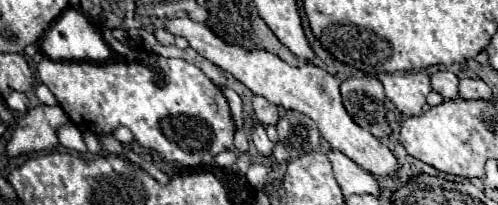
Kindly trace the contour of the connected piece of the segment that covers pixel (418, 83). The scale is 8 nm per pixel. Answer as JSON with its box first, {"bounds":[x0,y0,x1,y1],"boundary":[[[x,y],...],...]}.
{"bounds":[382,71,432,115],"boundary":[[[420,71],[392,73],[382,79],[386,97],[396,105],[396,109],[406,115],[420,115],[426,105],[426,95],[432,91],[430,77]]]}

